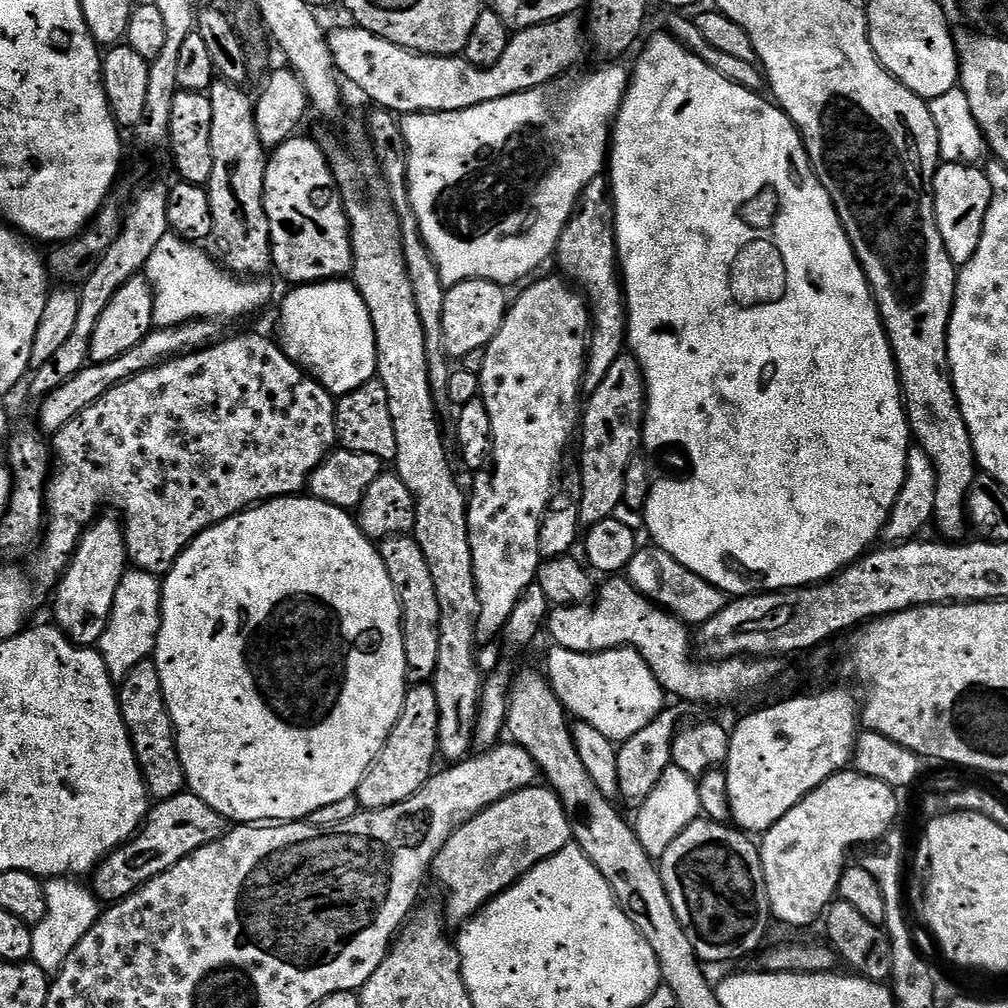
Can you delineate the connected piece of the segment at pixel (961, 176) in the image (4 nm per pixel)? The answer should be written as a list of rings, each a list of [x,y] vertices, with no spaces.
[[[941,163],[932,179],[932,197],[936,207],[936,225],[938,234],[942,234],[942,242],[946,246],[946,254],[950,254],[952,263],[963,266],[974,258],[974,250],[978,250],[978,242],[982,242],[982,222],[986,222],[986,210],[990,210],[990,178],[983,167],[974,164]]]

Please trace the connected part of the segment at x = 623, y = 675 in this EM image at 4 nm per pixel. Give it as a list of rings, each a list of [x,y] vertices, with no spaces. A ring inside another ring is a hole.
[[[555,646],[549,649],[546,679],[552,685],[553,692],[563,702],[564,711],[575,717],[579,723],[594,726],[594,730],[614,734],[617,741],[623,742],[638,734],[638,730],[650,726],[657,714],[664,711],[666,693],[663,686],[658,682],[658,678],[654,678],[642,654],[632,648],[611,648],[605,652],[575,652]]]

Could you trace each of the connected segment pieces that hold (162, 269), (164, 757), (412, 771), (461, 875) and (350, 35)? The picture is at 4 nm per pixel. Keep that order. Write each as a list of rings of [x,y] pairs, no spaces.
[[[169,234],[158,242],[154,254],[150,254],[150,262],[146,269],[146,279],[152,286],[156,297],[155,327],[169,328],[185,324],[191,320],[216,320],[220,316],[248,316],[259,308],[264,308],[272,300],[272,288],[264,278],[241,278],[233,276],[225,270],[207,251],[197,246],[193,241],[184,240],[183,237]]]
[[[155,659],[138,662],[134,670],[126,673],[124,679],[119,681],[118,695],[120,713],[126,722],[128,737],[134,746],[136,761],[142,770],[149,797],[156,802],[174,798],[179,792],[185,791],[186,781],[176,749],[176,731],[168,713],[166,698],[162,694],[162,678],[158,678]]]
[[[431,683],[414,684],[409,687],[402,714],[398,722],[394,722],[394,730],[390,730],[386,746],[380,751],[370,770],[366,770],[358,786],[355,798],[361,809],[377,812],[406,802],[406,798],[418,794],[418,790],[422,790],[422,786],[434,775],[436,760],[438,761],[438,698]]]
[[[533,786],[510,793],[506,798],[494,802],[486,810],[482,810],[470,822],[466,822],[448,841],[432,862],[431,871],[436,872],[436,880],[448,891],[448,916],[452,920],[467,922],[486,907],[494,897],[502,894],[512,884],[517,884],[538,862],[558,854],[558,850],[569,847],[573,843],[572,827],[568,821],[566,810],[553,788]]]
[[[573,14],[561,20],[548,20],[544,24],[535,24],[529,28],[521,28],[509,39],[506,54],[494,66],[479,68],[465,60],[463,55],[455,56],[423,56],[420,52],[412,52],[409,48],[398,46],[378,34],[359,26],[352,28],[336,28],[327,33],[330,54],[336,63],[337,73],[345,81],[348,80],[360,92],[365,92],[376,108],[384,108],[393,114],[409,112],[457,112],[470,110],[470,106],[482,106],[482,102],[494,102],[498,98],[506,98],[510,94],[530,92],[543,89],[543,84],[551,82],[555,76],[572,68],[584,56],[584,40],[586,44],[586,28],[581,17]]]

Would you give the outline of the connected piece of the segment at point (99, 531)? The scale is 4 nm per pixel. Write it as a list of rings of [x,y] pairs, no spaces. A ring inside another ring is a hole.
[[[104,514],[84,529],[84,537],[76,547],[76,553],[60,583],[55,589],[56,620],[59,628],[74,644],[99,645],[102,634],[114,606],[114,594],[118,594],[118,582],[122,582],[129,567],[128,547],[124,544],[124,529],[115,515]]]

